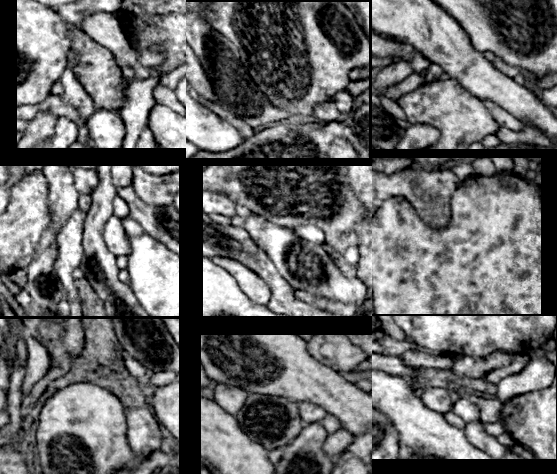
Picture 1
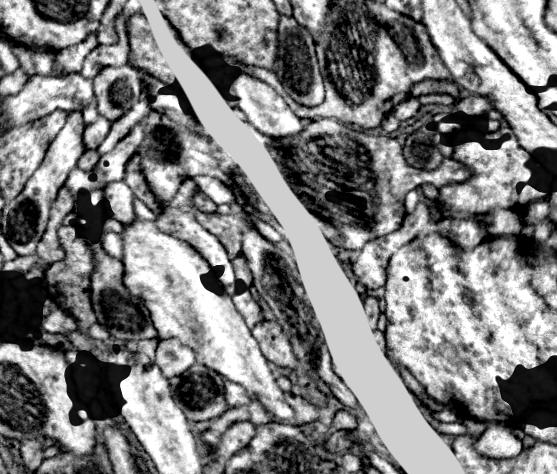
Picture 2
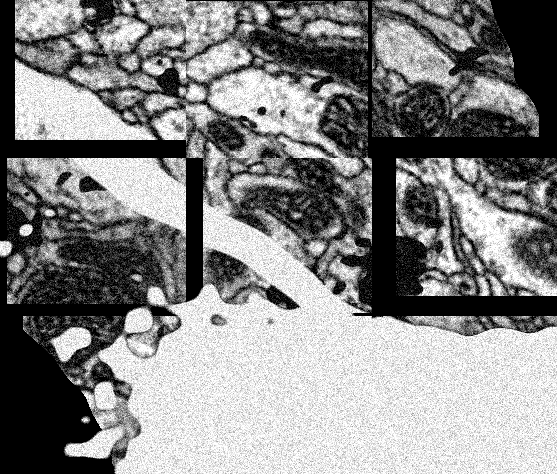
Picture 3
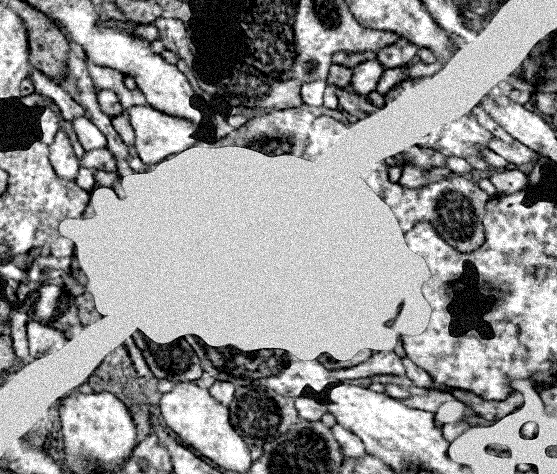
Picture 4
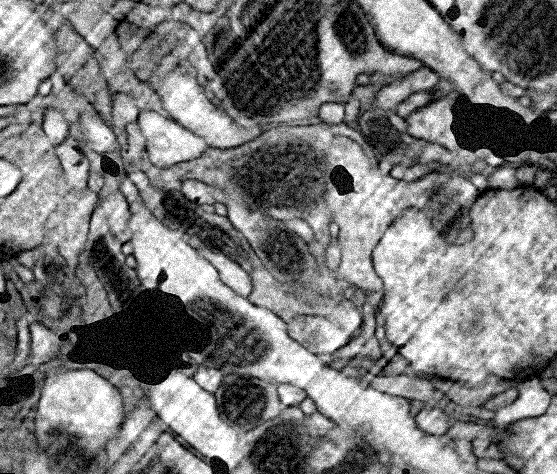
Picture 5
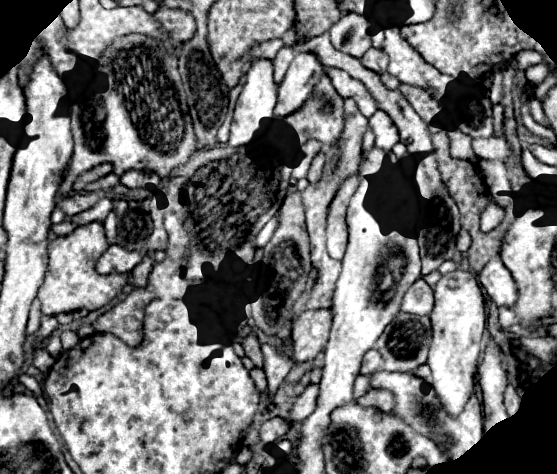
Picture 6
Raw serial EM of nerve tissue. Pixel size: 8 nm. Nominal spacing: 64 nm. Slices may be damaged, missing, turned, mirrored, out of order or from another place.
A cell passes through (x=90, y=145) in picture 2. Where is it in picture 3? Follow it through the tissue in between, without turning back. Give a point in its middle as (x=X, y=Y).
(x=184, y=73)

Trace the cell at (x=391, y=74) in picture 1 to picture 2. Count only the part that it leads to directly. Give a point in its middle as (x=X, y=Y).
(x=473, y=106)

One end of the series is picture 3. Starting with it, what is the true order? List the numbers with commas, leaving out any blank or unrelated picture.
3, 4, 5, 1, 6, 2

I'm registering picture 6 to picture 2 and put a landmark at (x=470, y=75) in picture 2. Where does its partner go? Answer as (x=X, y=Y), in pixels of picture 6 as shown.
(x=49, y=176)

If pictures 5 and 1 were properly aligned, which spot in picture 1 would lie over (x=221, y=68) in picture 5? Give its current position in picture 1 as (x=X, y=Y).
(x=211, y=72)

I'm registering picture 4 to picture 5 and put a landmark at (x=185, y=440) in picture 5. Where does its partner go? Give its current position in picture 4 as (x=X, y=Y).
(x=200, y=452)

